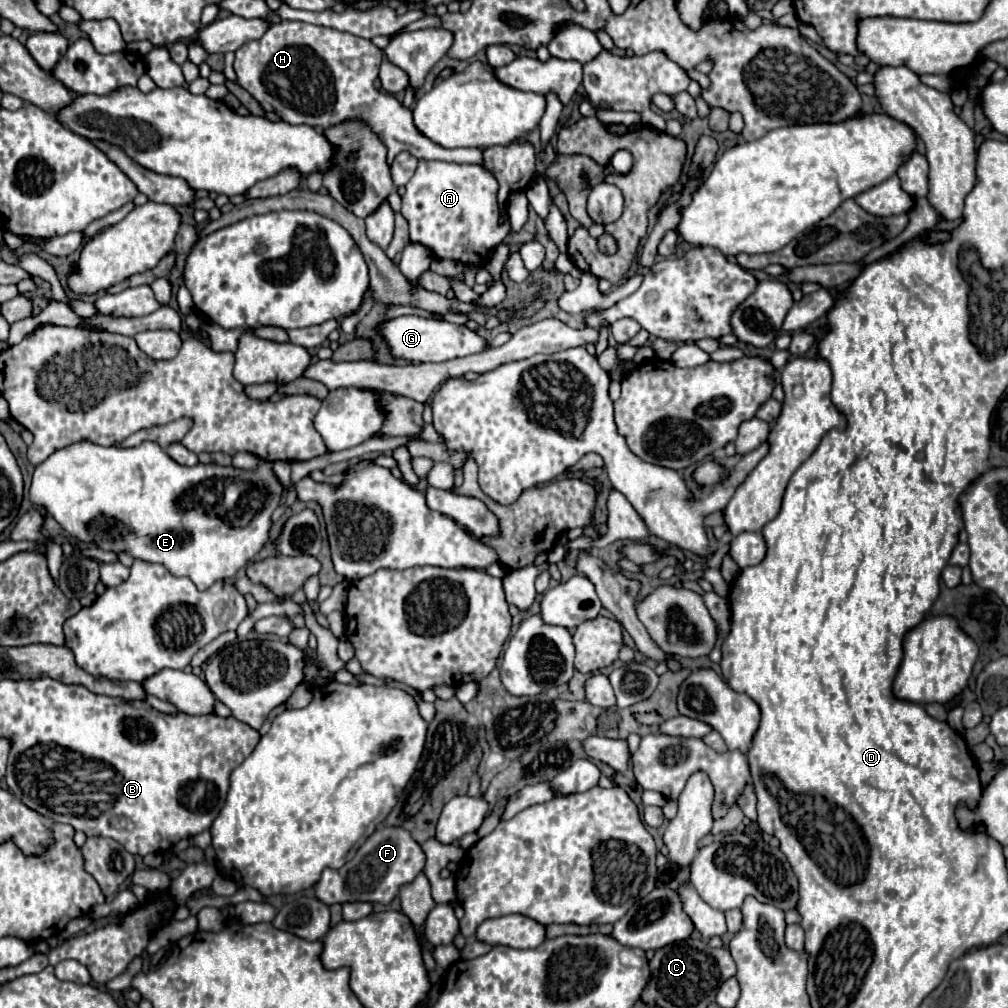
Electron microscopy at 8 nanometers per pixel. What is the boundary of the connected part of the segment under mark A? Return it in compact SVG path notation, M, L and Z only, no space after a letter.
M422 159L402 195L402 215L410 225L410 241L422 243L438 259L484 267L496 245L510 235L510 219L504 217L500 223L496 193L498 183L482 165Z

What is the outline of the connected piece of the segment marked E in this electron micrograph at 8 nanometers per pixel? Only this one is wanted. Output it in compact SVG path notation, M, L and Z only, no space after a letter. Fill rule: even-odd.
M86 439L54 451L46 461L36 465L34 475L32 475L30 493L28 493L28 497L34 505L44 507L48 511L48 515L52 515L62 525L62 529L68 531L78 541L96 541L100 549L114 551L114 553L126 551L126 545L128 545L128 551L134 559L142 559L142 561L150 561L150 563L162 563L174 577L192 579L192 583L198 587L198 591L210 589L220 579L234 577L236 571L240 567L244 567L264 547L264 543L268 539L268 529L272 525L270 515L280 505L282 495L284 495L284 489L280 487L280 483L276 483L276 477L272 475L272 463L268 463L268 461L260 461L260 467L256 471L240 471L240 469L232 469L232 467L204 465L204 463L198 463L196 467L184 467L184 465L178 465L158 443L152 443L152 441L144 441L138 447L126 449L126 447L118 447L118 445L104 447L104 445L86 441Z

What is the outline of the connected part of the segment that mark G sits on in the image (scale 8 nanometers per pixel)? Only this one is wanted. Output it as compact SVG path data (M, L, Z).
M402 315L396 319L388 319L376 327L378 335L386 341L390 353L394 359L404 359L404 361L448 361L456 357L466 357L472 353L480 353L486 349L486 341L478 337L474 331L466 329L464 325L454 325L446 321L436 321L436 319L424 319L418 315Z

